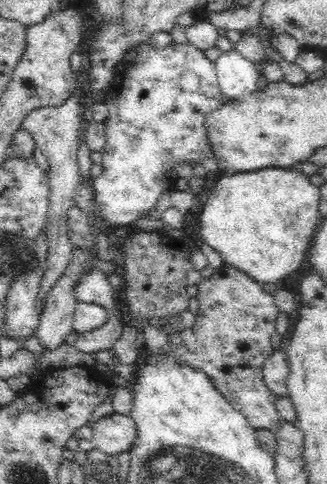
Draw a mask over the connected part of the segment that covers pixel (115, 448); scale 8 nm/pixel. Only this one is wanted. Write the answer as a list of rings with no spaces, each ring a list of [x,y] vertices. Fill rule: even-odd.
[[[113,413],[93,425],[92,443],[96,449],[115,457],[127,454],[138,440],[138,429],[131,415]]]

